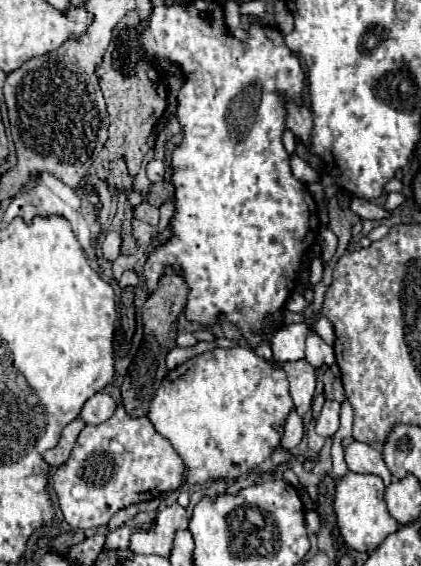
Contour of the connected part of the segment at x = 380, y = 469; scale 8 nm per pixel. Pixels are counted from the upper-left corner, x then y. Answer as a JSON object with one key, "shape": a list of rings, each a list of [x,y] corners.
{"shape":[[[359,441],[349,443],[345,449],[345,461],[347,461],[349,471],[353,473],[373,473],[373,475],[379,475],[385,485],[391,483],[393,475],[387,469],[381,453],[375,451],[367,443],[359,443]]]}

